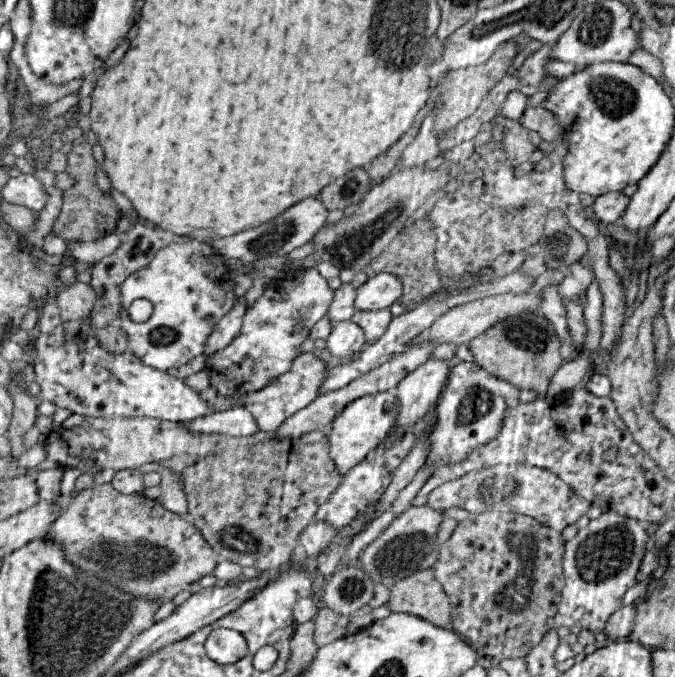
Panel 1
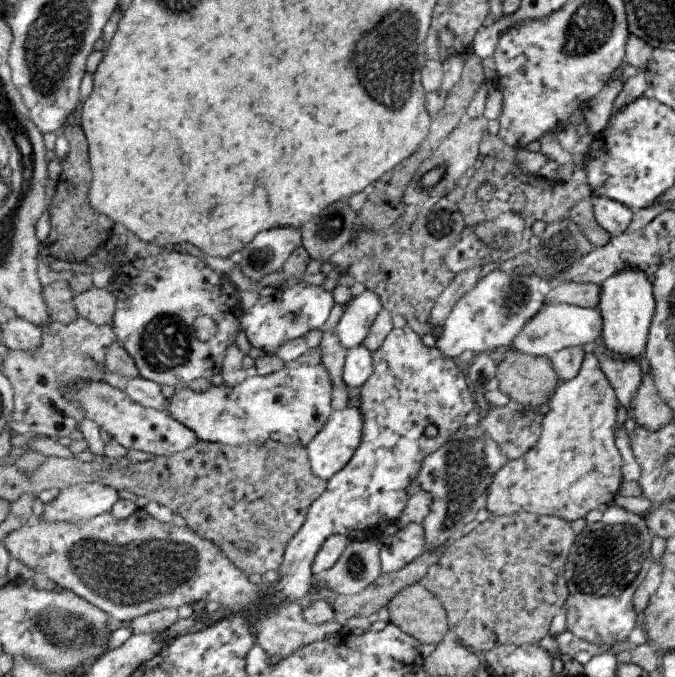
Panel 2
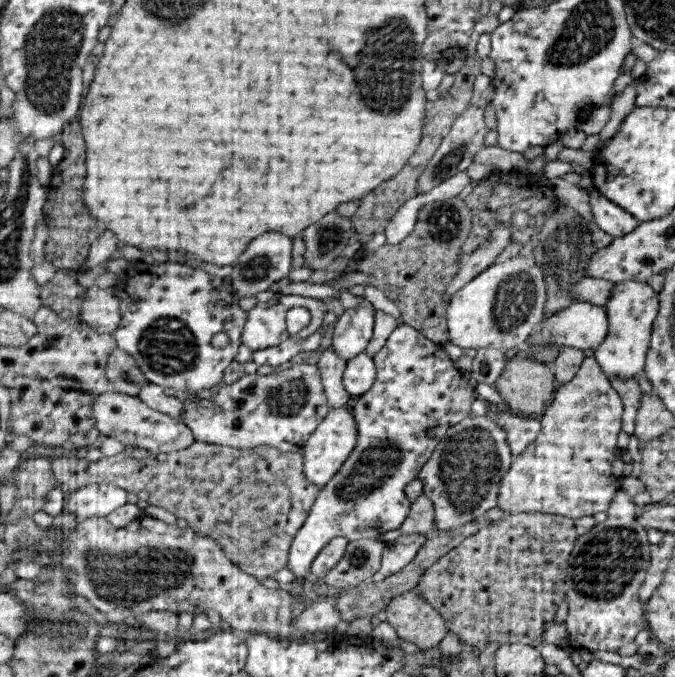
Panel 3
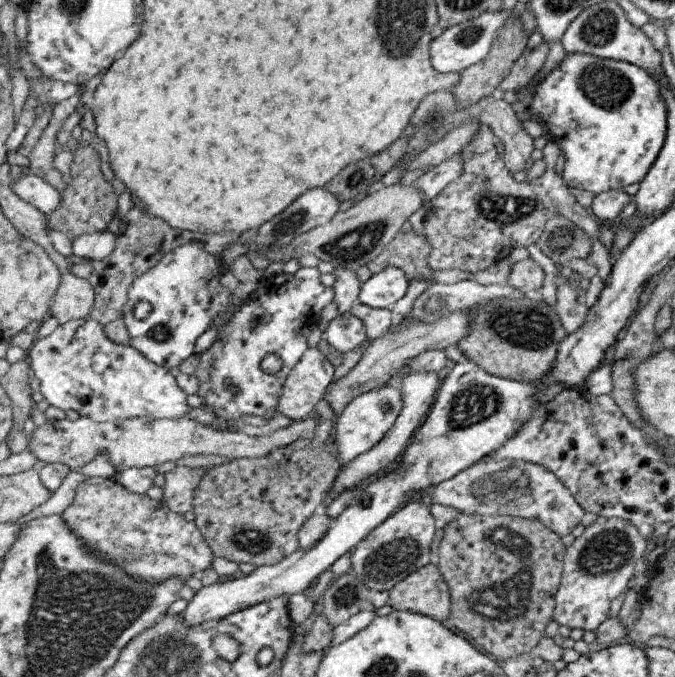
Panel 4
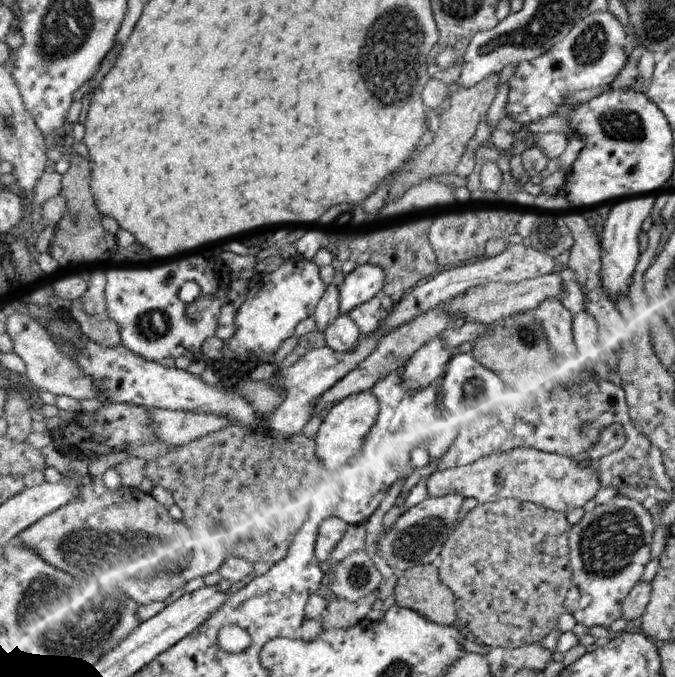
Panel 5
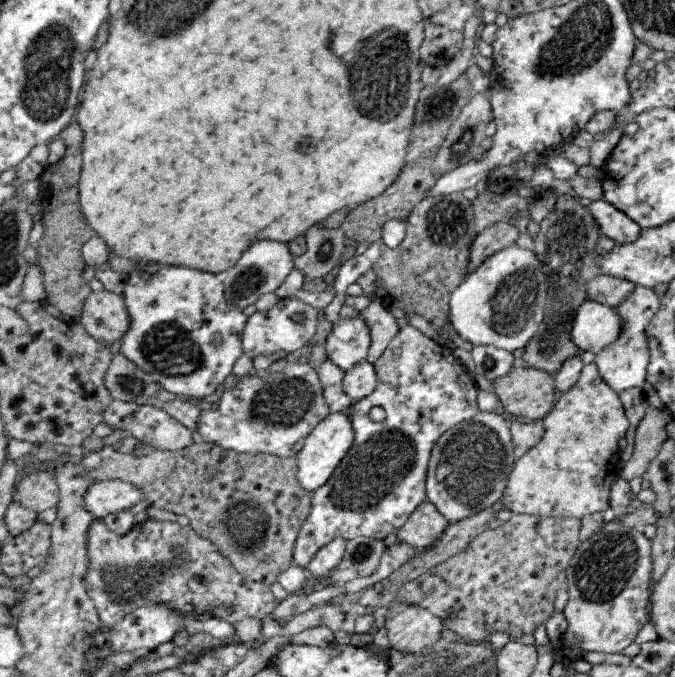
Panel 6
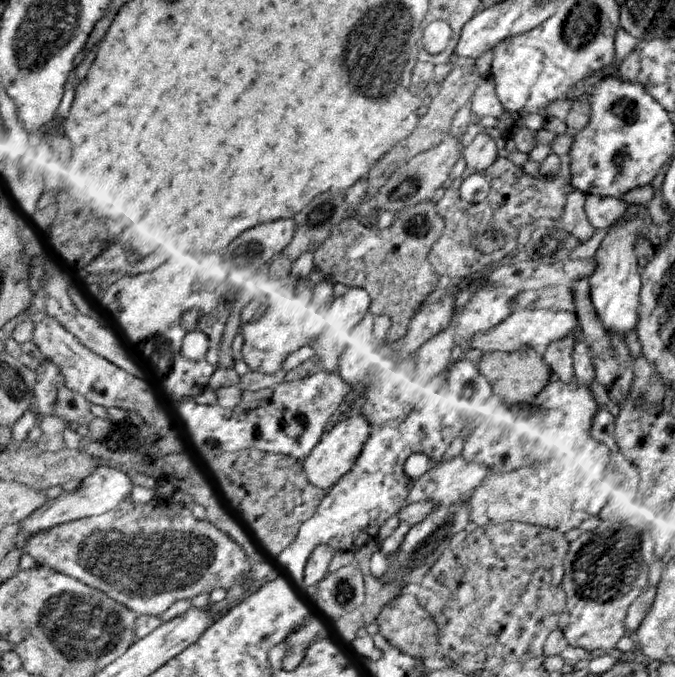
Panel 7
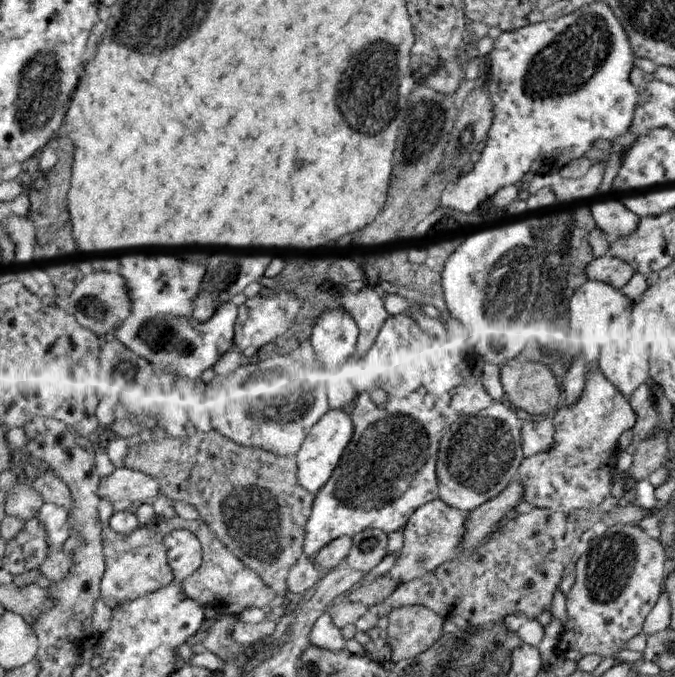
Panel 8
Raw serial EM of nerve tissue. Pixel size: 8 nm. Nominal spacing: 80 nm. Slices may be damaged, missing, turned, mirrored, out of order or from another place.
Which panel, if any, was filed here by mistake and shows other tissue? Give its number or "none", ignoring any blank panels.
none

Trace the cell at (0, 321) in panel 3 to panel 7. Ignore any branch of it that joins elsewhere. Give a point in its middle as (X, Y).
(99, 379)

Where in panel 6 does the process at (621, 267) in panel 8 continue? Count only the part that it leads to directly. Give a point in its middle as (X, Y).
(612, 291)

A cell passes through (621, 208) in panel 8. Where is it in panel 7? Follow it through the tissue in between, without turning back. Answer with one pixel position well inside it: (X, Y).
(604, 212)

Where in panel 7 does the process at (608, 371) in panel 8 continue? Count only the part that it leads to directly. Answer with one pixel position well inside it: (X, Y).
(615, 288)

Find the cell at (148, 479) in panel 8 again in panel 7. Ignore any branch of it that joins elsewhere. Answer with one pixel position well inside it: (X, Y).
(106, 490)

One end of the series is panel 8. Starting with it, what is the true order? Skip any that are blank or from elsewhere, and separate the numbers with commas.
8, 6, 3, 2, 7, 5, 1, 4

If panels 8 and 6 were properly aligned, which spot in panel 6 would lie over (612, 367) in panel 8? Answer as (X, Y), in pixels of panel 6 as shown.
(607, 377)

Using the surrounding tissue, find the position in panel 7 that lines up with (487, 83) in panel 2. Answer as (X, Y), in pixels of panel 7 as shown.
(476, 82)

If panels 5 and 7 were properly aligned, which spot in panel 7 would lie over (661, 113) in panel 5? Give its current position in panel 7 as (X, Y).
(655, 91)

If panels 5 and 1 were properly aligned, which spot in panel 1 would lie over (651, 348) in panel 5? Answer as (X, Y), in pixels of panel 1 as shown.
(647, 364)

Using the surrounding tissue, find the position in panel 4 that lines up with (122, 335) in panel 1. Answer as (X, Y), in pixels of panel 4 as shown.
(122, 335)

